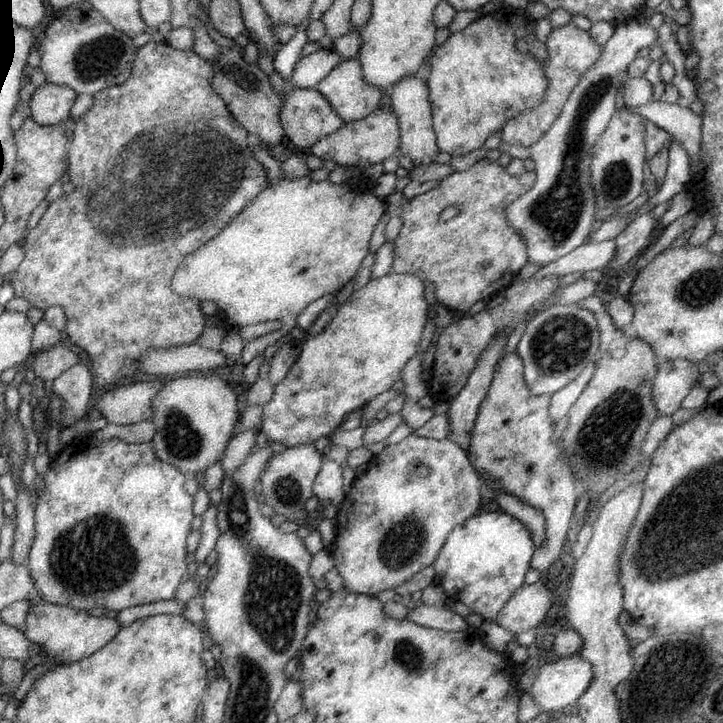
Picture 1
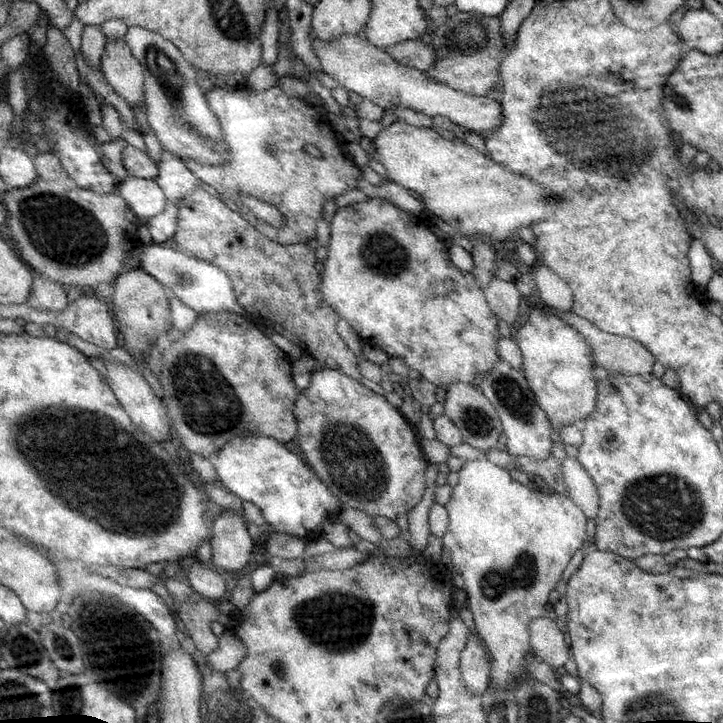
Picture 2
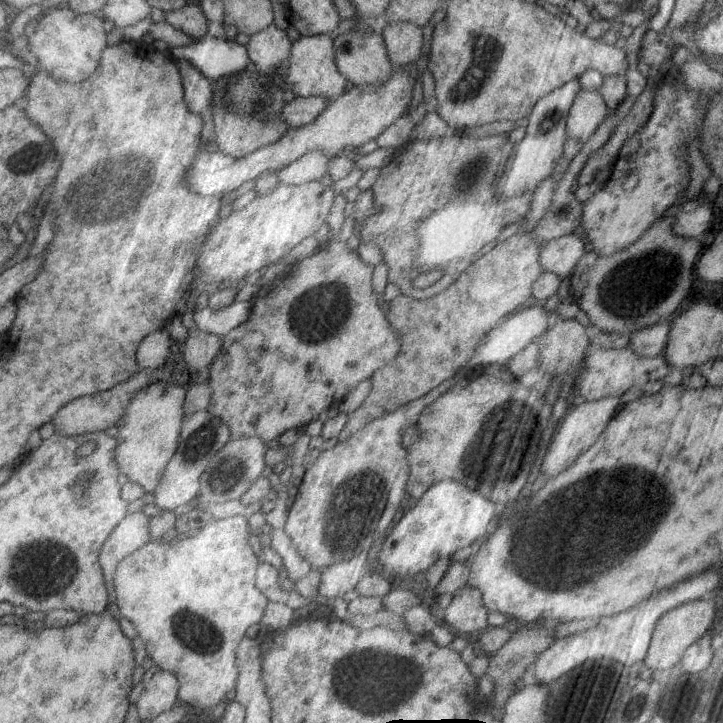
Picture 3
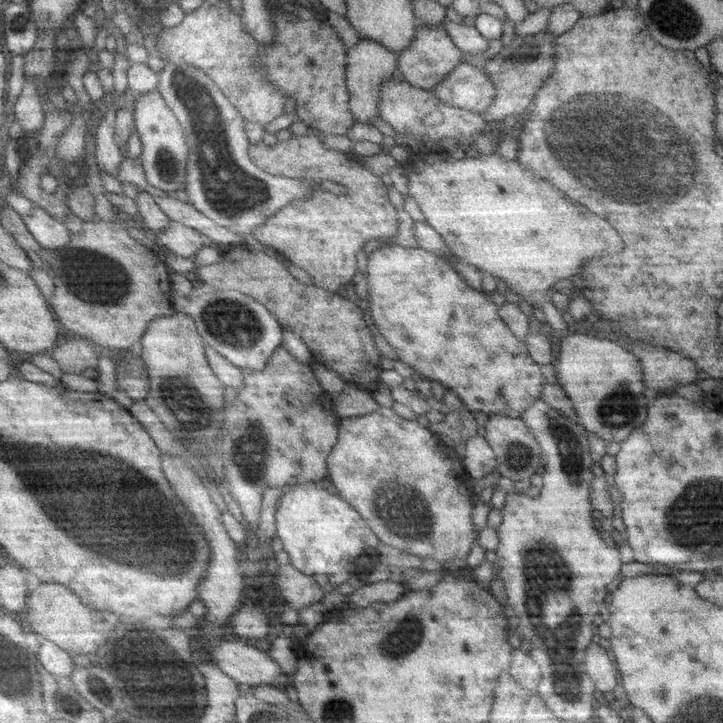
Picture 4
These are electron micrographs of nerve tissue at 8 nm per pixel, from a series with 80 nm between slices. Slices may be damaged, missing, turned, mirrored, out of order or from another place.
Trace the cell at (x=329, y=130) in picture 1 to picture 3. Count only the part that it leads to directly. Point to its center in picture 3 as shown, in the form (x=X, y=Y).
(x=300, y=112)

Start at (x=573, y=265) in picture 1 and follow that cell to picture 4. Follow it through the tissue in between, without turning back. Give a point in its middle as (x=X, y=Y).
(x=180, y=239)

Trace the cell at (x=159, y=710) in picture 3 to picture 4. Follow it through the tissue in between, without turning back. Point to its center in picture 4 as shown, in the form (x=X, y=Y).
(x=600, y=666)

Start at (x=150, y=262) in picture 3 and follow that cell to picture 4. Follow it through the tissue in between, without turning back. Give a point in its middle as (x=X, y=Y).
(x=624, y=127)

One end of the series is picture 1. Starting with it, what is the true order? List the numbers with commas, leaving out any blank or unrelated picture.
1, 4, 2, 3

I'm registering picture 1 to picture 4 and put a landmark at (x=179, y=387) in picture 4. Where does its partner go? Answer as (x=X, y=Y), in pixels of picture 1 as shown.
(x=622, y=400)

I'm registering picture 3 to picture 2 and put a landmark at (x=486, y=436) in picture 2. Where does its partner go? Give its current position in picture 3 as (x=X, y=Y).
(x=219, y=494)

